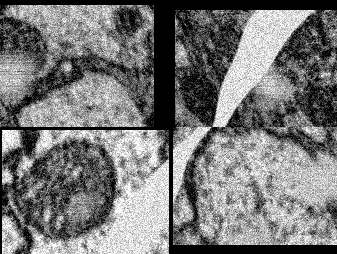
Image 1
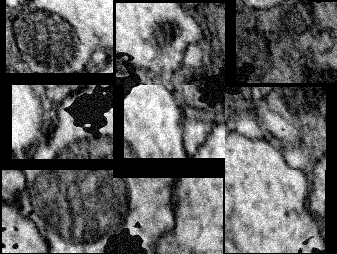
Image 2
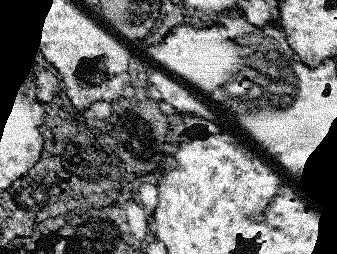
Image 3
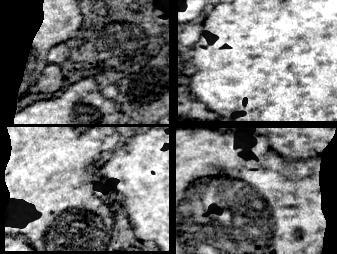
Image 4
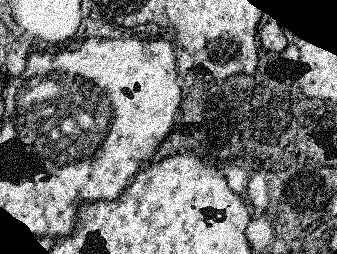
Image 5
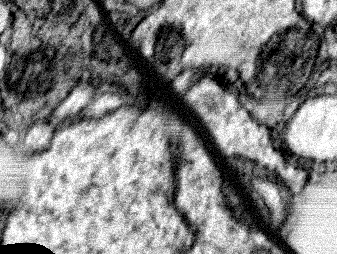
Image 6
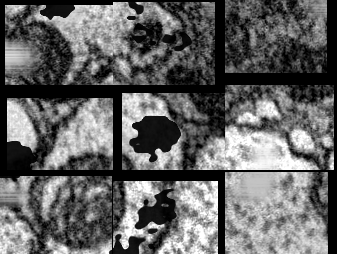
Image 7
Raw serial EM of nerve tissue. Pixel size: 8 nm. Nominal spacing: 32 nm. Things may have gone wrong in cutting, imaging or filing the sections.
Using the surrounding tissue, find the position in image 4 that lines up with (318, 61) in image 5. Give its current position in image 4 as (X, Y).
(46, 29)

